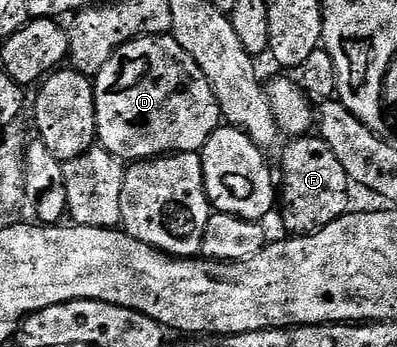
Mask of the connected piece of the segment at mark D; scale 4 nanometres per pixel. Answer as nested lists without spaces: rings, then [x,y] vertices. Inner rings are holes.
[[[171,34],[144,35],[122,44],[94,77],[97,142],[127,162],[176,151],[201,152],[221,122],[220,105],[201,67]]]

